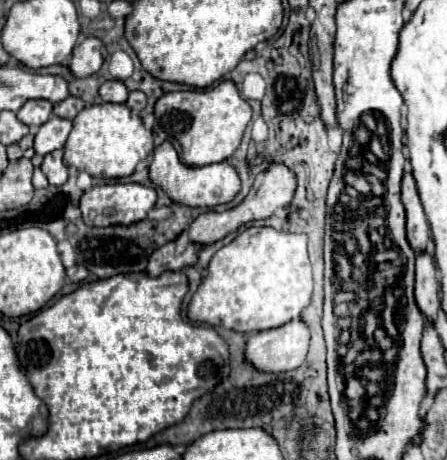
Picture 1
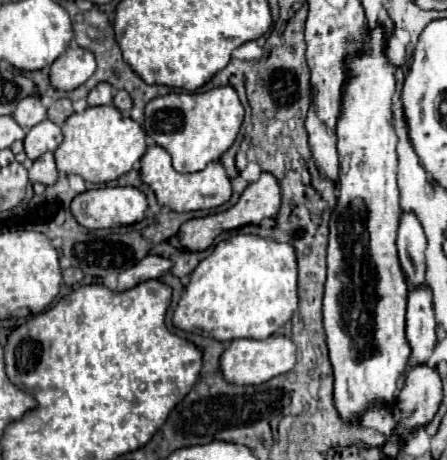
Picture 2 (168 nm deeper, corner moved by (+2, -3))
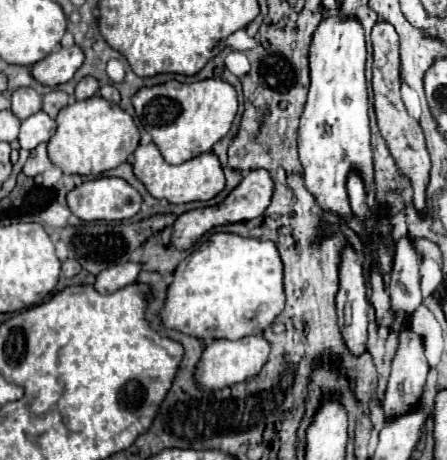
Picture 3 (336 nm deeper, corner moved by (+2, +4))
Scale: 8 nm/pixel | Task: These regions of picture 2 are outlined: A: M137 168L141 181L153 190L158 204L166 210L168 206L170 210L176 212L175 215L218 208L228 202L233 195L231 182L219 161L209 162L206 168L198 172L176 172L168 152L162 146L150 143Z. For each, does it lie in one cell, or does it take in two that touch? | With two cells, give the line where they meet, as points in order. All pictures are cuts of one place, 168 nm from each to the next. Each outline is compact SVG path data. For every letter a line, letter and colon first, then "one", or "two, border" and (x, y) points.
A: one

